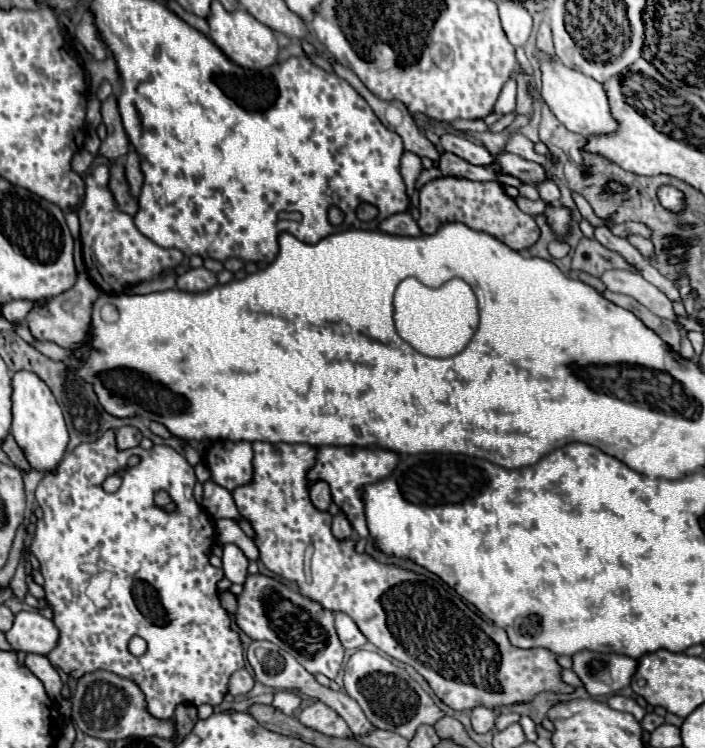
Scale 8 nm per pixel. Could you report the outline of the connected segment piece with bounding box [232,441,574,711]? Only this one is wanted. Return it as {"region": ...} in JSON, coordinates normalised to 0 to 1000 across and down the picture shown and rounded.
{"region":[[[360,592],[360,640],[357,646],[332,654],[338,686],[349,691],[363,710],[363,729],[369,734],[369,750],[391,769],[423,779],[426,793],[440,803],[454,806],[460,814],[485,817],[496,822],[516,852],[539,870],[584,889],[613,918],[613,924],[641,945],[644,951],[670,951],[678,943],[692,948],[709,948],[729,940],[749,940],[763,926],[814,926],[814,918],[797,910],[797,892],[791,878],[774,868],[735,868],[729,865],[718,844],[689,830],[667,806],[661,806],[641,785],[618,771],[590,769],[559,755],[542,755],[519,739],[502,737],[502,723],[479,723],[468,710],[468,686],[451,683],[437,664],[434,630],[445,622],[448,600],[443,595],[411,592]]]}

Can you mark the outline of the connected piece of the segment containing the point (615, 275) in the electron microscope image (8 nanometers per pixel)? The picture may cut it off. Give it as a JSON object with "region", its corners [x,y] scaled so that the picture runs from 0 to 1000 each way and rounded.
{"region":[[[865,360],[865,362],[854,365],[851,373],[857,376],[857,381],[865,389],[899,397],[905,405],[911,405],[928,421],[959,432],[959,437],[967,448],[976,448],[976,443],[965,434],[965,426],[953,413],[953,402],[945,400],[945,394],[939,389],[933,389],[933,384],[922,381],[911,368],[902,368],[894,362],[879,362],[879,360]]]}

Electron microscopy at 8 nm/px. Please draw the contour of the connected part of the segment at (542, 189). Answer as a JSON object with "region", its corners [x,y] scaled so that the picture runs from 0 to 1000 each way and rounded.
{"region":[[[776,241],[765,246],[763,255],[766,265],[777,271],[790,270],[796,265],[796,257],[793,251],[783,241]]]}

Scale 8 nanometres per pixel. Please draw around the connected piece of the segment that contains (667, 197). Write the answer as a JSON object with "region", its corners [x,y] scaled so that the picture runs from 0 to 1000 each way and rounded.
{"region":[[[939,250],[939,253],[933,255],[933,263],[936,263],[939,277],[953,279],[953,282],[967,279],[967,266],[970,266],[970,261],[967,261],[962,253],[956,253],[956,250]]]}

